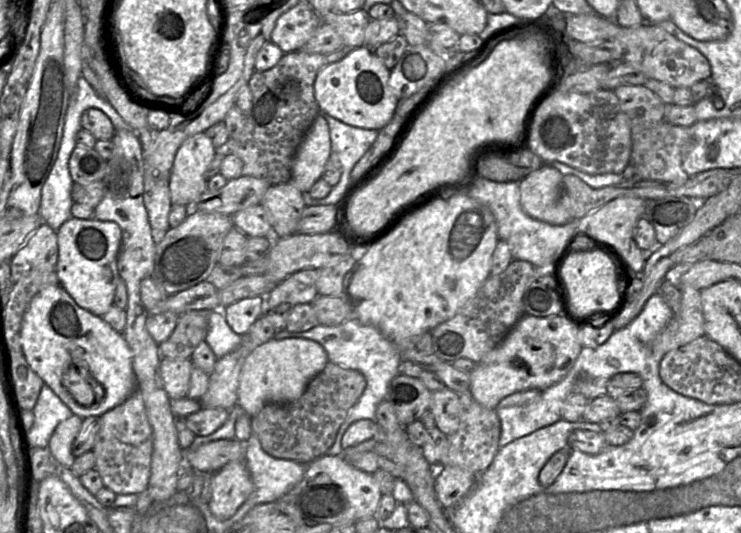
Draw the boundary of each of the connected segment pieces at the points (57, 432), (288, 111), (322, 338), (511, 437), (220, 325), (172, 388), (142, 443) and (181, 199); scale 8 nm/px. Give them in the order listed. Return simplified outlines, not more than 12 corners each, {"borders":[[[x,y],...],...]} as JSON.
{"borders":[[[73,414],[58,424],[50,452],[66,468],[75,457],[71,447],[83,418]],[[288,52],[247,83],[252,109],[222,147],[242,175],[289,183],[319,114],[328,54]],[[355,319],[277,339],[306,338],[329,362],[357,370],[366,388],[325,453],[342,455],[348,427],[376,419],[398,375],[401,350]],[[563,386],[544,390],[532,404],[497,407],[500,448],[562,419]],[[222,310],[208,311],[205,341],[219,359],[242,343]],[[162,358],[170,399],[188,396],[190,358]],[[137,387],[101,416],[92,450],[104,487],[141,494],[153,430]],[[204,132],[184,140],[168,178],[171,204],[206,190],[215,153]]]}

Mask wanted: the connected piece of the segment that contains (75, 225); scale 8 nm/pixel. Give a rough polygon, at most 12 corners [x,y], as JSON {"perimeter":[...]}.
{"perimeter":[[70,217],[57,230],[59,283],[100,317],[120,278],[117,223]]}

